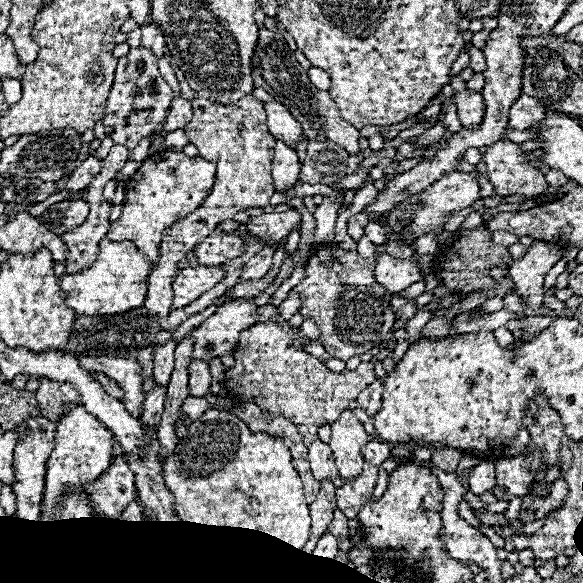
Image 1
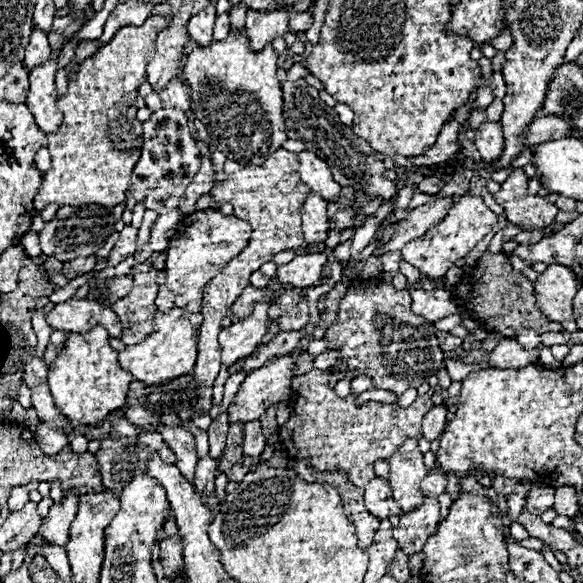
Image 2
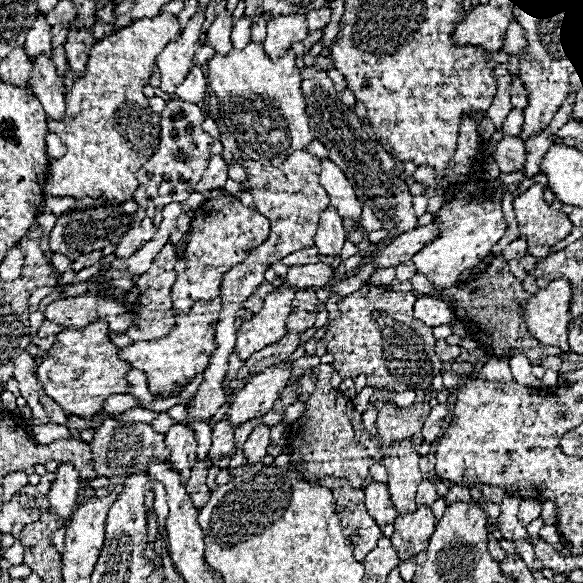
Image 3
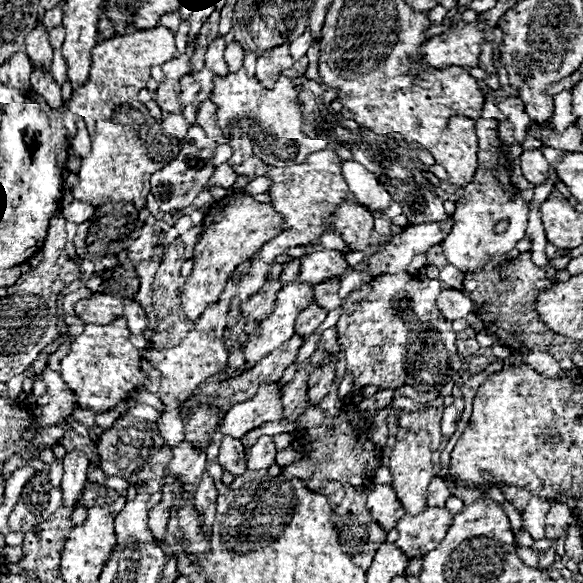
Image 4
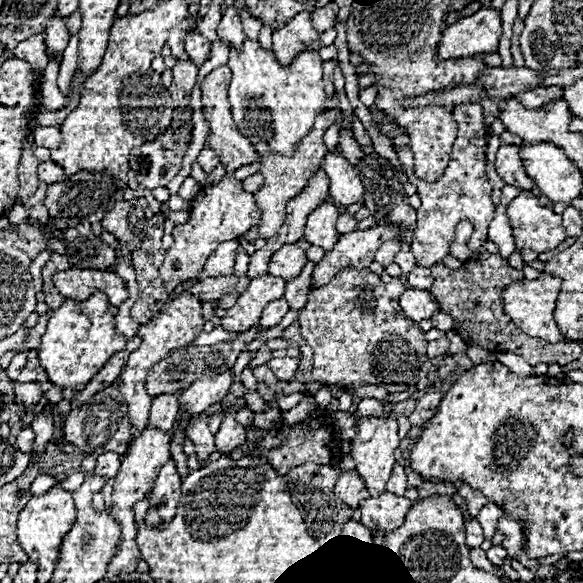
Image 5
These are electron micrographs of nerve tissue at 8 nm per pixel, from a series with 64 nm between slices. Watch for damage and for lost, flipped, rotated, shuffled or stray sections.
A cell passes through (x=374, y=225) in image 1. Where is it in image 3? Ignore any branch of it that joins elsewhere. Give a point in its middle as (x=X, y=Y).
(x=421, y=285)

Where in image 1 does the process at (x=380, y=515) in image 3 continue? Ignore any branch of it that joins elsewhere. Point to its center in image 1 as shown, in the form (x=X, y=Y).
(x=320, y=455)

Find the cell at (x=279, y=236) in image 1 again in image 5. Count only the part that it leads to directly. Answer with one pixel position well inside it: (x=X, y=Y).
(x=289, y=260)

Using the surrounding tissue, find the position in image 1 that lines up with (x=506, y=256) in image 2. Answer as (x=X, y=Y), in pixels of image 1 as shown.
(x=488, y=227)

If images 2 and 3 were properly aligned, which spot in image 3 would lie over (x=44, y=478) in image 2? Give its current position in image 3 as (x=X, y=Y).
(x=39, y=463)

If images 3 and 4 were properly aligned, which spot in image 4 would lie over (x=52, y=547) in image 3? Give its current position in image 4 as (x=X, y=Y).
(x=57, y=548)

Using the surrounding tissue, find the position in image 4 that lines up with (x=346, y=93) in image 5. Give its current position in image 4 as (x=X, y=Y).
(x=330, y=113)

